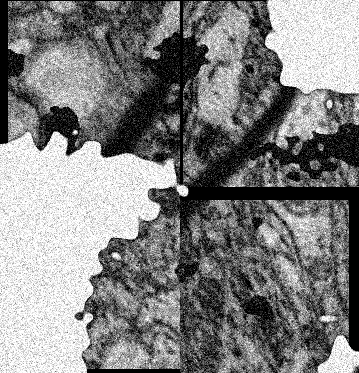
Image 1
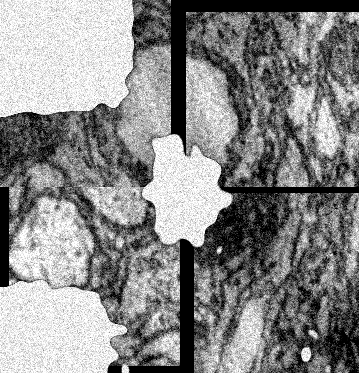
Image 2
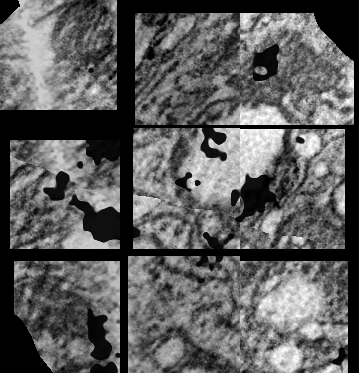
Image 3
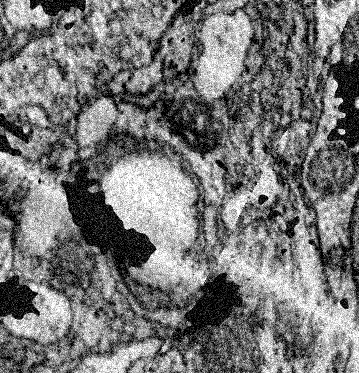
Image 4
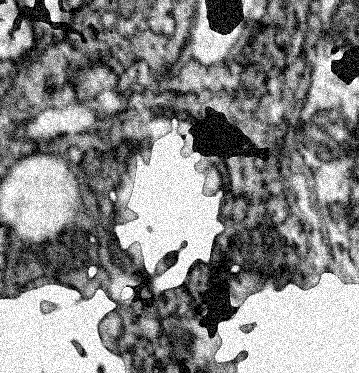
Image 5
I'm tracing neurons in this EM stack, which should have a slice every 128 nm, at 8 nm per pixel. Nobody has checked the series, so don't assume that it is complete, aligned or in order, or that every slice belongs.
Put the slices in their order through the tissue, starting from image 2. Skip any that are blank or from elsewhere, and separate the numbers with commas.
2, 3, 5, 1, 4

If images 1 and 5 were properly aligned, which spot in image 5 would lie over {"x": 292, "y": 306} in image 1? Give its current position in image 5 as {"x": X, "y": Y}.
{"x": 312, "y": 250}

